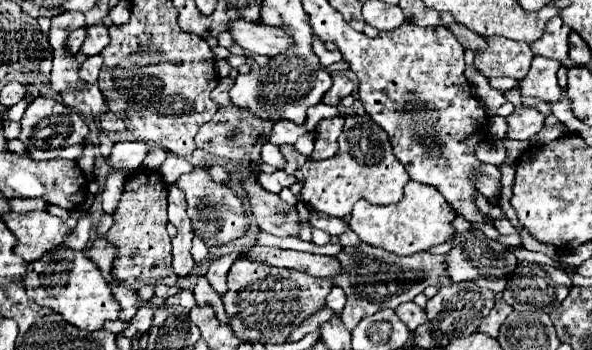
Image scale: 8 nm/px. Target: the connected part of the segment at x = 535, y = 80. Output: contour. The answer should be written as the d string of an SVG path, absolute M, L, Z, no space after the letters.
M535 56L531 62L531 70L525 76L525 80L519 82L523 96L535 96L545 102L555 102L561 98L561 88L557 84L557 60L549 60L543 56Z

